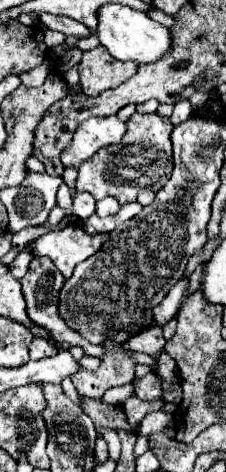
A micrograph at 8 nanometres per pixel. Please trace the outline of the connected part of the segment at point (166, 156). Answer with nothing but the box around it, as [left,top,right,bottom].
[76,113,174,205]

